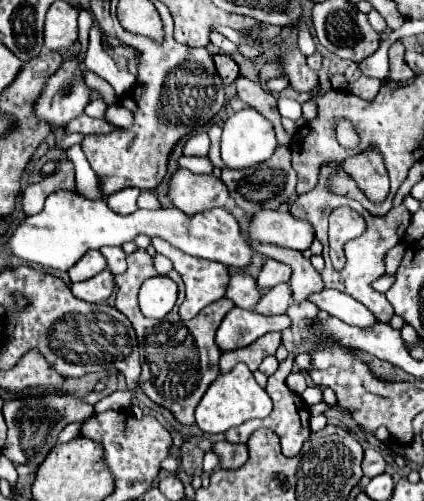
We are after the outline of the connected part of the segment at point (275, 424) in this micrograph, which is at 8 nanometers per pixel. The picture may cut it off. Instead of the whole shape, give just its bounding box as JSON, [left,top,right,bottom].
[225,354,311,456]

